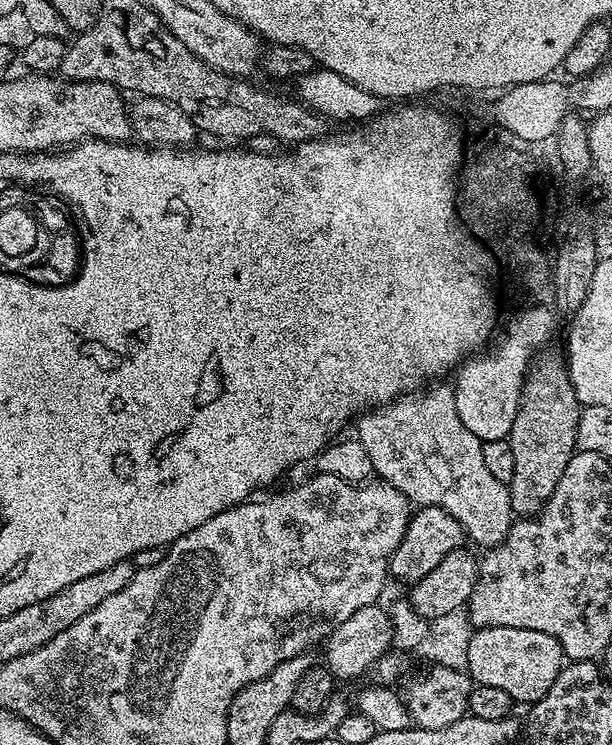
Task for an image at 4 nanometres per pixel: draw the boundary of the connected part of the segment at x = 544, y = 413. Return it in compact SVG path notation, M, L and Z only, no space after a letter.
M541 351L528 365L524 390L516 405L514 426L507 440L514 450L514 478L508 483L512 511L517 517L534 516L546 506L554 486L566 471L566 462L576 451L581 402L568 377L566 360L556 352Z

